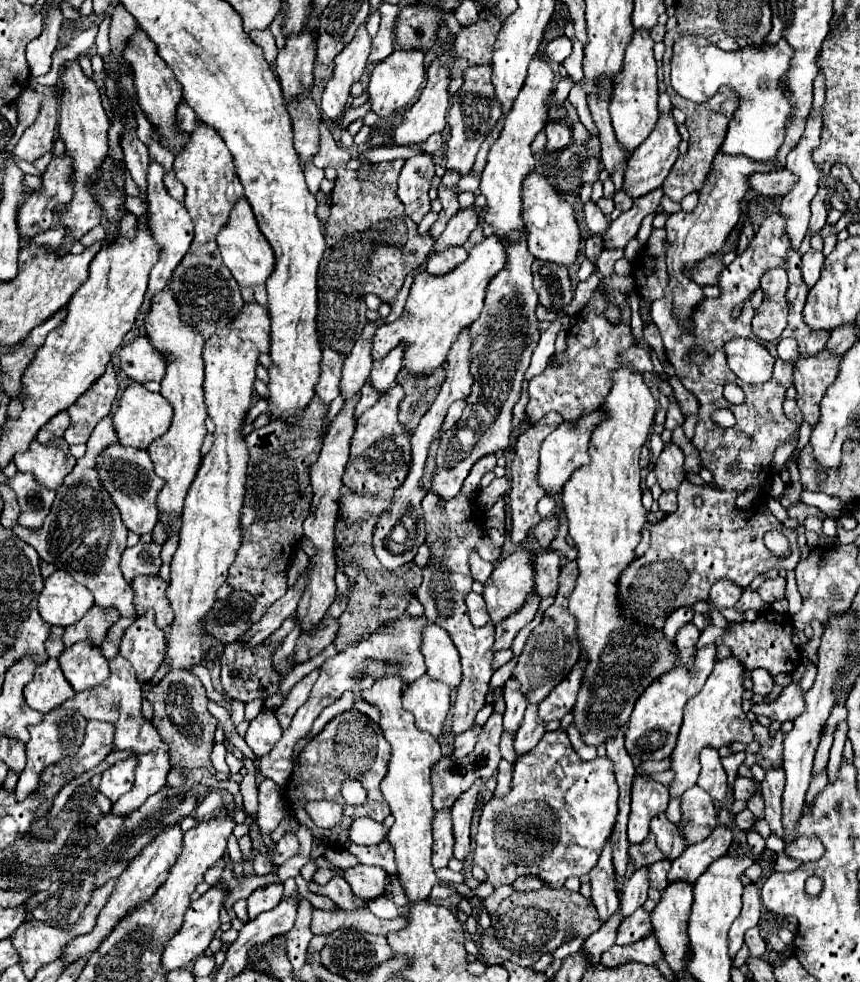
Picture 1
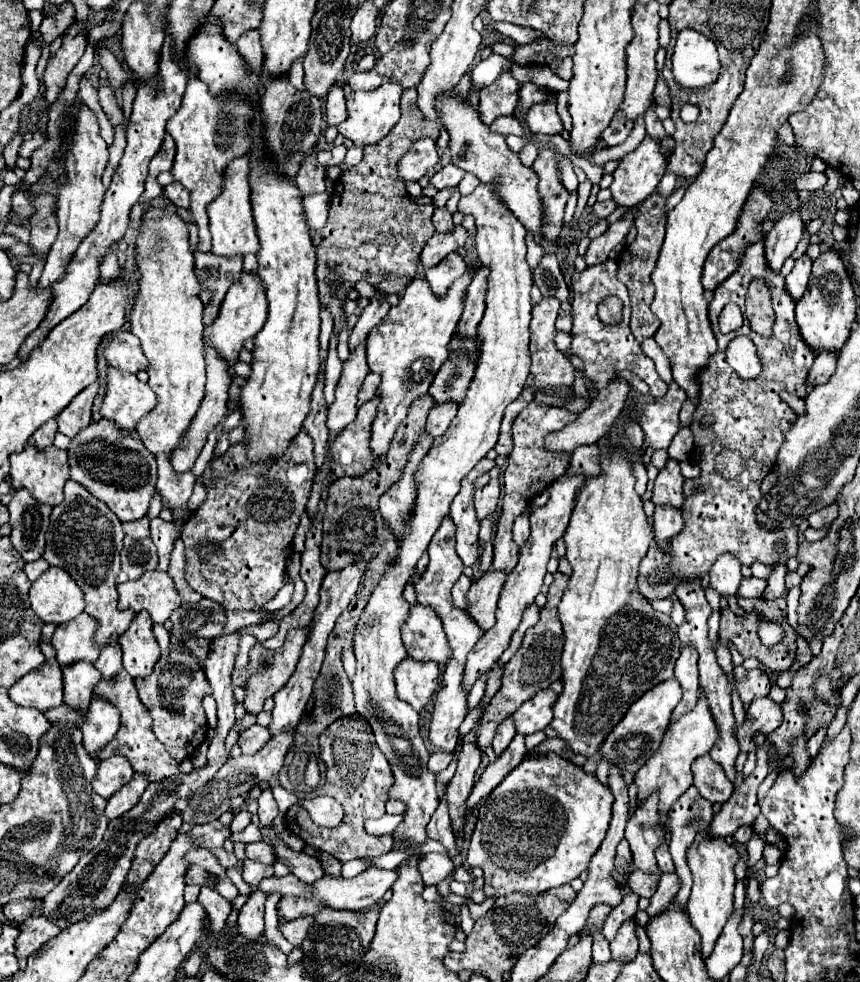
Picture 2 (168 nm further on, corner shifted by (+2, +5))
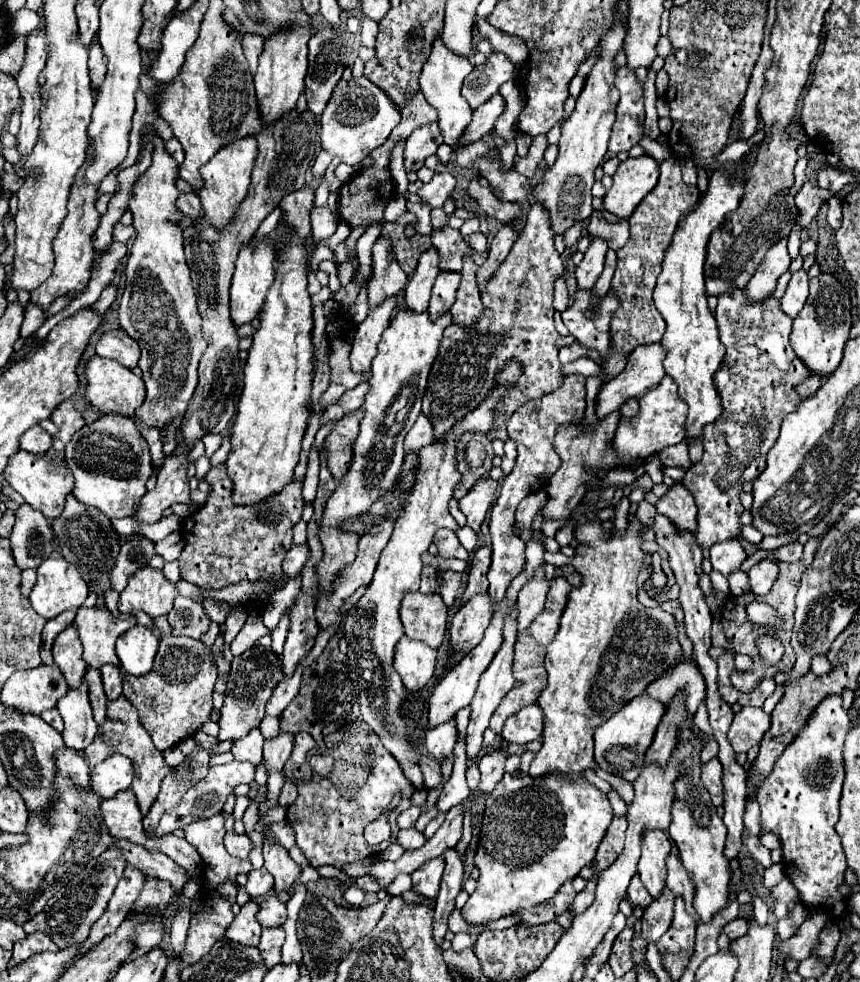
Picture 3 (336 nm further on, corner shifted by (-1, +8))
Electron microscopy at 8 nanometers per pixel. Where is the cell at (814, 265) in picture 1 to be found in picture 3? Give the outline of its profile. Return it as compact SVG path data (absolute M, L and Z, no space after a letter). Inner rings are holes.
M801 269L797 273L793 273L791 281L789 281L789 287L781 299L781 309L791 317L795 319L797 313L803 309L805 301L807 301L807 295L809 295L809 279L807 279L807 273Z

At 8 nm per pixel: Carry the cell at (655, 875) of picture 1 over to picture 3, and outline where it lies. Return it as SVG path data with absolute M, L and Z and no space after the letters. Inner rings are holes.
M635 875L633 879L631 879L631 885L629 885L629 891L627 891L627 899L629 899L629 903L633 905L633 907L641 907L643 911L651 905L651 897L649 897L649 893L647 893L647 889L645 889L645 885L641 883L641 879L639 879L639 875Z

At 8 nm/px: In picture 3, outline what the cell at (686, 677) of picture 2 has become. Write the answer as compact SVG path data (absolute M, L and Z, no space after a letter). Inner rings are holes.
M677 693L675 699L671 701L671 709L659 723L653 743L645 753L645 765L659 765L659 767L667 765L671 751L675 749L677 743L677 725L687 719L687 711L683 709L683 697L685 693Z

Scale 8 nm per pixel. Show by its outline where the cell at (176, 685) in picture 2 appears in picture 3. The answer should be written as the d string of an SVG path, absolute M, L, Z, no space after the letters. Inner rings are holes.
M161 635L159 651L151 673L143 677L123 675L123 697L133 703L139 713L139 721L151 735L153 745L159 751L179 745L185 737L195 735L213 709L213 687L217 679L217 667L211 659L211 649L189 637Z

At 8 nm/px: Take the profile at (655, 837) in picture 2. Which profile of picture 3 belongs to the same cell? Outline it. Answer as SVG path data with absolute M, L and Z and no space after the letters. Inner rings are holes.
M647 831L643 835L643 853L639 859L639 877L653 899L659 899L667 879L667 857L671 841L665 831Z

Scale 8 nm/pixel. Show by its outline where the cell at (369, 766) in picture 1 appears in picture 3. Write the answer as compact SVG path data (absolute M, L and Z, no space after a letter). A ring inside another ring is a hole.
M367 725L357 727L355 731L341 729L327 737L325 745L327 753L319 757L319 763L313 769L315 783L297 783L299 797L287 809L287 821L295 829L297 847L313 867L341 867L343 863L361 861L373 853L377 855L395 843L399 833L395 819L403 809L411 807L415 787L405 777L395 757L379 743L379 737ZM396 795L400 796L400 802L388 816L391 838L371 847L363 837L363 829L385 811Z

